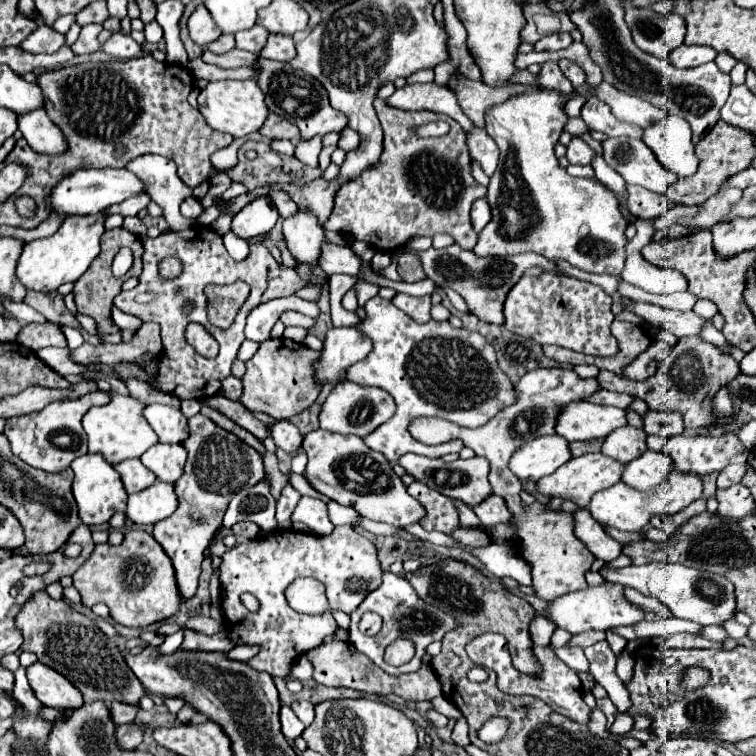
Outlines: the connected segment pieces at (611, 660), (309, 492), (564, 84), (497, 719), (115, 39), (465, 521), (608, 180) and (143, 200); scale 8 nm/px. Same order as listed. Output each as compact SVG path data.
M606 640L596 642L588 648L584 648L584 654L590 662L590 674L598 684L602 684L610 696L610 700L616 704L620 712L628 708L628 692L622 684L622 680L616 676L616 654L612 652L610 644Z
M290 472L289 476L289 483L302 495L302 496L310 496L313 498L318 498L326 503L330 501L330 499L321 494L318 493L307 481L307 479L301 475L296 474L294 472Z
M544 62L542 64L536 86L540 86L540 88L556 88L556 90L560 90L564 94L572 92L572 88L574 88L572 82L568 82L568 78L562 74L558 62Z
M492 716L492 718L480 728L480 738L482 738L484 742L500 742L500 740L506 738L508 728L510 728L508 718L504 718L504 716Z
M112 34L102 48L106 54L110 54L116 60L128 60L142 54L142 44L138 44L132 36L124 34Z
M451 498L459 511L460 524L465 528L484 528L473 509L462 501Z
M596 154L594 156L594 160L592 160L592 168L596 170L596 176L600 178L600 182L604 182L604 184L608 184L610 188L614 188L614 190L618 190L620 194L624 194L624 190L626 190L626 182L604 162L604 158L602 158L602 154Z
M140 194L140 196L134 196L126 202L120 202L120 204L114 204L110 206L108 210L104 210L104 214L122 214L122 216L136 216L142 208L146 208L146 204L150 202L148 194Z

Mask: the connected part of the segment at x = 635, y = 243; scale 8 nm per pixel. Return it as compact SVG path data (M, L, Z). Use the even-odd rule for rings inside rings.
M636 220L636 230L638 230L636 238L628 242L622 278L650 294L670 294L686 290L688 280L680 272L652 266L640 256L640 248L646 246L654 234L654 224L650 220Z

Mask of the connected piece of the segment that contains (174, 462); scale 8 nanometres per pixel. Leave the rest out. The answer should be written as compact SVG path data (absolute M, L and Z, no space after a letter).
M156 444L140 456L142 464L154 472L160 482L174 484L184 474L186 450L182 444Z

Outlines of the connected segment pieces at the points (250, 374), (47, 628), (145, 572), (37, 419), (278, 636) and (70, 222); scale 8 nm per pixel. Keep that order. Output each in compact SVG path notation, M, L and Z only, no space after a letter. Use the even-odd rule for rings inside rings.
M282 338L266 340L260 344L260 350L246 362L246 374L242 376L244 394L240 402L248 410L260 410L270 414L274 420L290 418L304 408L308 408L320 394L320 386L312 382L312 362L316 360L316 350L310 350L298 342L284 344Z
M46 591L36 592L24 606L16 618L16 626L24 636L22 650L34 652L38 660L62 676L66 676L84 696L84 702L90 704L94 700L102 700L110 704L114 700L138 706L142 694L142 684L128 668L120 648L96 628L94 620L82 616L74 608L70 608L64 600L52 600ZM80 622L86 624L86 634L80 634Z
M128 530L120 546L98 544L88 562L74 574L74 588L82 594L84 606L92 608L94 604L104 602L110 608L114 622L128 628L146 628L166 620L174 616L184 602L168 554L152 534L144 530Z
M94 390L76 400L58 400L42 408L40 412L32 412L26 416L12 416L6 420L4 436L8 438L12 452L24 460L26 464L40 468L44 472L62 472L70 466L70 462L88 452L86 432L82 430L82 416L92 406L104 406L110 402L110 396L102 390Z
M338 526L328 536L316 536L296 530L274 530L268 538L246 540L224 552L220 564L222 606L230 628L230 638L236 646L258 644L262 650L248 662L254 670L264 670L270 676L288 676L296 656L320 646L326 636L334 634L334 610L354 612L360 602L382 584L382 566L374 544L358 534L352 526ZM300 576L312 576L326 586L330 608L320 616L308 616L292 610L284 596L288 584ZM250 592L258 598L258 612L250 612L240 596Z
M90 214L90 216L68 216L60 230L44 240L34 240L24 244L24 250L16 264L18 280L34 292L52 294L58 286L66 282L76 282L90 266L90 262L100 252L100 236L104 234L104 214Z

